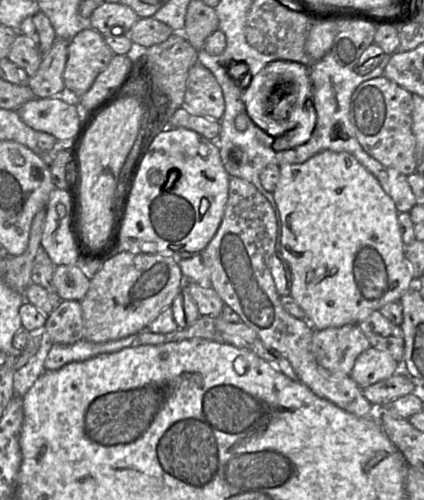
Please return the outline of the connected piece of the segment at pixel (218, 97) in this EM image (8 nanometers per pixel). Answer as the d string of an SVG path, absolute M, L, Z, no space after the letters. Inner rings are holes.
M197 62L188 73L184 105L196 115L221 120L225 112L222 88L213 73Z

